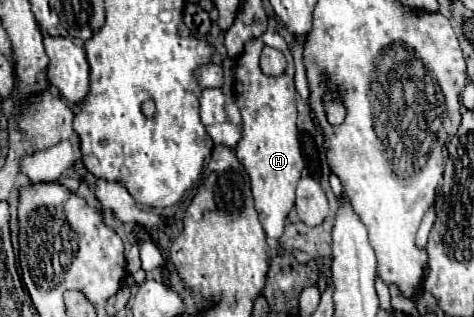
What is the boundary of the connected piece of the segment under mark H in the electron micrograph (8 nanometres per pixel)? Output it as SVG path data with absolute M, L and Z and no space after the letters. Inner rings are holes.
M270 21L268 31L260 39L246 43L244 53L236 59L236 83L240 85L234 91L236 105L242 115L242 139L238 141L234 153L250 175L250 185L256 201L256 209L262 221L262 227L268 237L278 239L284 233L284 221L294 207L294 191L304 169L304 159L298 143L296 129L296 89L294 89L294 63L288 49L288 43L278 33L276 23ZM270 45L280 49L288 61L286 75L270 77L260 69L262 47Z

